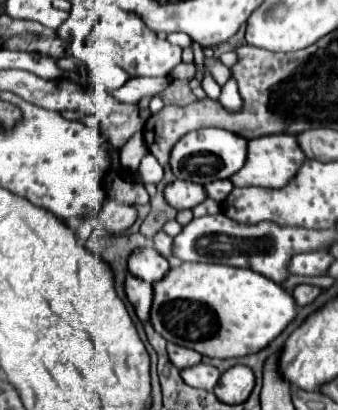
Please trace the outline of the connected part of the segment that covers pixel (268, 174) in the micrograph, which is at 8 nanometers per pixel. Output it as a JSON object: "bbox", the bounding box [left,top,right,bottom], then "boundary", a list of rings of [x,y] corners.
{"bbox":[231,133,307,189],"boundary":[[[281,133],[281,135],[265,135],[249,141],[249,161],[245,161],[245,169],[241,173],[235,173],[231,177],[235,187],[269,187],[269,189],[281,189],[285,187],[301,169],[301,165],[307,161],[307,155],[297,143],[295,135]]]}

